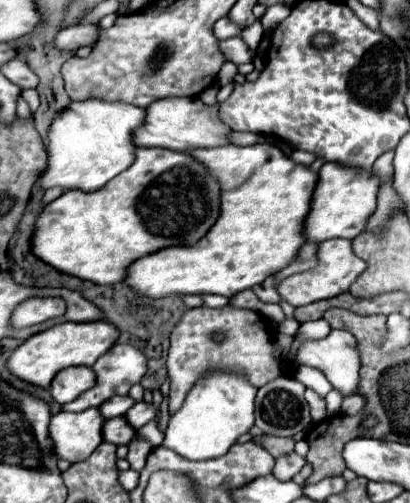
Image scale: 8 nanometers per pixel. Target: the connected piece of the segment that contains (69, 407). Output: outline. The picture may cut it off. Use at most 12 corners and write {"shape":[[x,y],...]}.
{"shape":[[115,343],[97,359],[97,385],[61,411],[99,407],[145,377],[147,357]]}

